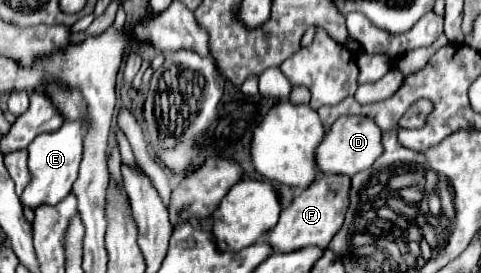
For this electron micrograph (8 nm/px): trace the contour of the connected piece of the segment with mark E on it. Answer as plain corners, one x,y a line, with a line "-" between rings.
68,121
54,133
44,133
34,139
28,147
28,169
32,173
32,181
22,193
22,205
36,209
42,203
56,205
62,201
70,191
74,181
78,179
78,167
82,161
82,143
84,143
84,125
82,121

